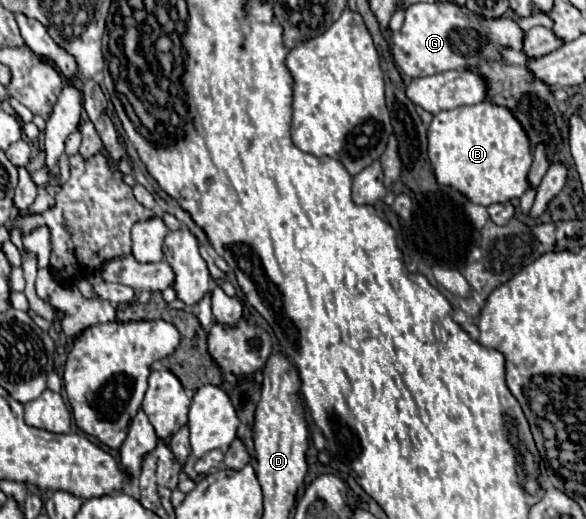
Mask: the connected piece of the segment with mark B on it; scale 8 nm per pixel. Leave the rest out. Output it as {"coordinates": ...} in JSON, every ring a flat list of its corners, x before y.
{"coordinates":[[494,102,438,112,428,128,428,158,436,180,456,188,474,204,510,202,530,188,528,170,534,158,530,140,514,114]]}

